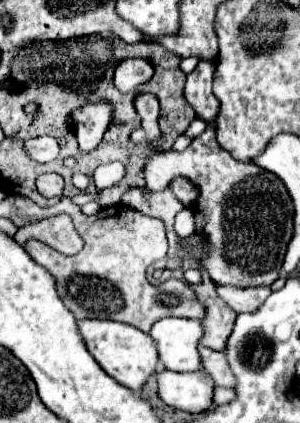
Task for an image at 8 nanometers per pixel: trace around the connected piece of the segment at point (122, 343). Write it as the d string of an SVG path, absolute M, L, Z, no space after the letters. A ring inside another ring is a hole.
M99 319L79 321L79 331L95 361L105 369L107 375L111 375L123 387L131 391L141 391L147 379L157 373L159 351L155 349L155 341L147 333L131 325L123 325L115 321L99 321Z

